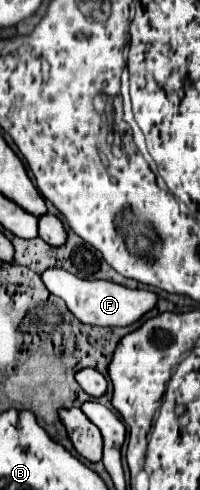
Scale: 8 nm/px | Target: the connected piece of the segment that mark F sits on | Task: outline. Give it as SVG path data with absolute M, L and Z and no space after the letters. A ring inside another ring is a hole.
M48 268L44 270L42 282L46 284L46 288L62 298L68 306L68 310L84 324L96 324L96 326L128 326L132 322L136 322L142 314L146 314L158 300L158 296L150 290L130 290L122 284L116 282L108 282L108 280L84 280L78 278L74 274L70 274L68 270L60 270L60 268Z

